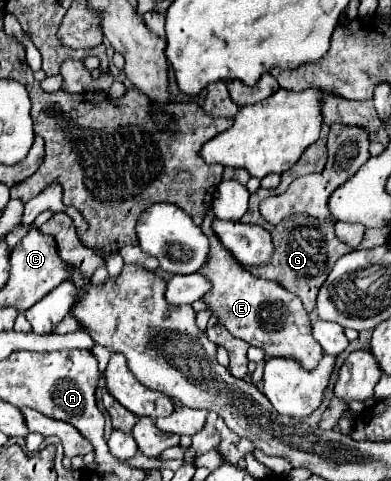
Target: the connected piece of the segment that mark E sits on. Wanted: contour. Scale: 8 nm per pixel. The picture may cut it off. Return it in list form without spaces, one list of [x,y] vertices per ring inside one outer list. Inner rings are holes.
[[[210,207],[200,225],[210,239],[210,261],[206,267],[202,267],[202,271],[198,271],[212,285],[210,293],[202,297],[202,301],[208,305],[208,311],[234,337],[262,347],[268,357],[294,357],[294,361],[298,361],[304,369],[316,369],[324,353],[310,333],[310,313],[306,313],[302,301],[298,301],[298,295],[282,289],[280,285],[276,285],[276,281],[254,277],[248,269],[244,269],[232,257],[232,253],[228,253],[228,249],[218,243],[218,237],[212,231],[214,219],[216,217]]]

